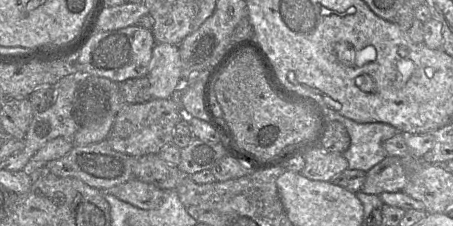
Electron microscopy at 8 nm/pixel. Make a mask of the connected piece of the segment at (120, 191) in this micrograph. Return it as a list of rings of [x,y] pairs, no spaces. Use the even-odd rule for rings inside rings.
[[[136,178],[103,192],[143,210],[157,208],[164,196],[164,190]]]

